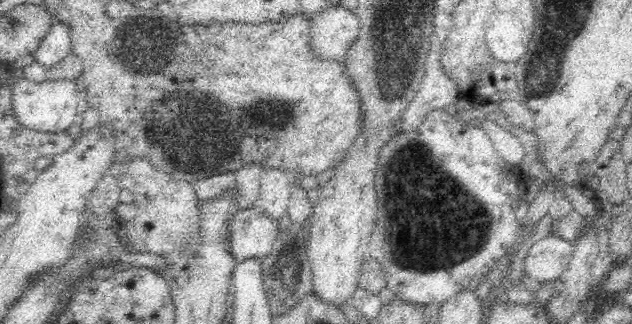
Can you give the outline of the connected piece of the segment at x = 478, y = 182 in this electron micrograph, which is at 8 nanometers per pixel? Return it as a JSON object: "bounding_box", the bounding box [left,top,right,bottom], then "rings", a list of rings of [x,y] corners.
{"bounding_box":[374,108,523,306],"rings":[[[443,108],[432,110],[419,123],[415,130],[399,133],[393,139],[386,142],[380,150],[377,170],[374,174],[374,185],[376,195],[378,196],[378,204],[375,216],[376,228],[374,238],[383,237],[385,240],[385,254],[393,254],[393,256],[377,256],[376,260],[382,265],[382,271],[386,279],[386,290],[388,290],[395,299],[403,300],[409,304],[425,306],[427,304],[443,305],[450,300],[455,294],[471,289],[472,278],[482,278],[489,270],[495,266],[495,262],[505,256],[515,243],[520,224],[515,219],[515,214],[511,204],[517,200],[519,196],[519,182],[523,178],[523,172],[515,165],[506,163],[499,157],[492,145],[491,137],[481,127],[479,123],[468,123],[453,119]]]}

